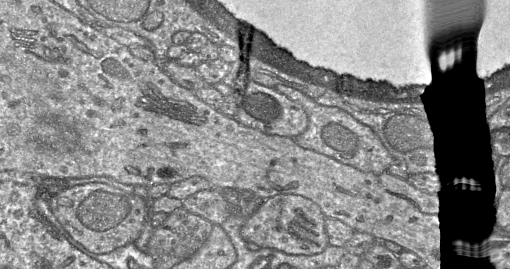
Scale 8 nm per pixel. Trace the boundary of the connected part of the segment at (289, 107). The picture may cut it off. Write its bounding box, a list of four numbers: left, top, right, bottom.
[233,82,308,138]

